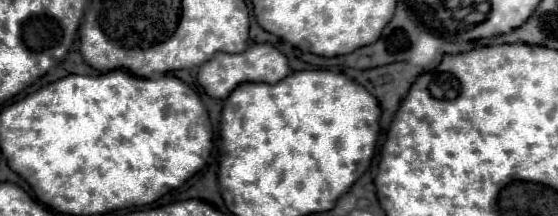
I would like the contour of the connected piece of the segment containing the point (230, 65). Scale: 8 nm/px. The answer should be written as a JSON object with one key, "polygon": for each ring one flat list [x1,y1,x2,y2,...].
{"polygon":[[253,44,241,54,215,54,209,62,205,62,199,68,197,82,205,88,205,92,211,98,227,98,235,86,241,82,267,82,267,84,277,84,289,74,289,64,287,58,271,44]]}

